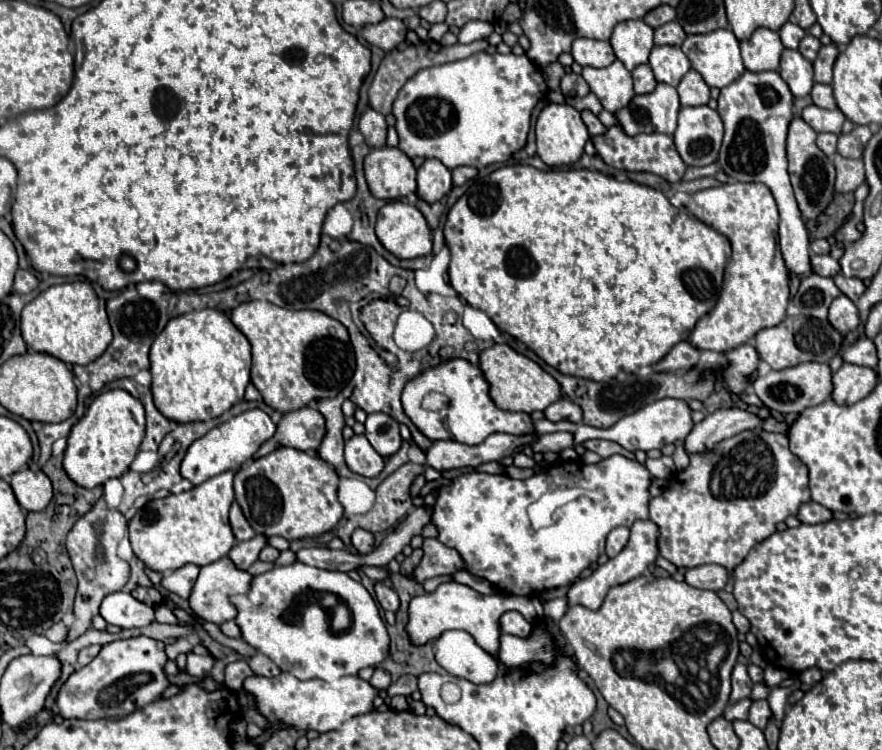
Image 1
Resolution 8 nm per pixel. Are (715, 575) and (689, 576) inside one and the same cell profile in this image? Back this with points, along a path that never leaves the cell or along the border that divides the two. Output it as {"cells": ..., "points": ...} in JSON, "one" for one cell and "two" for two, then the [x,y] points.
{"cells":"one","points":[[703,575]]}

